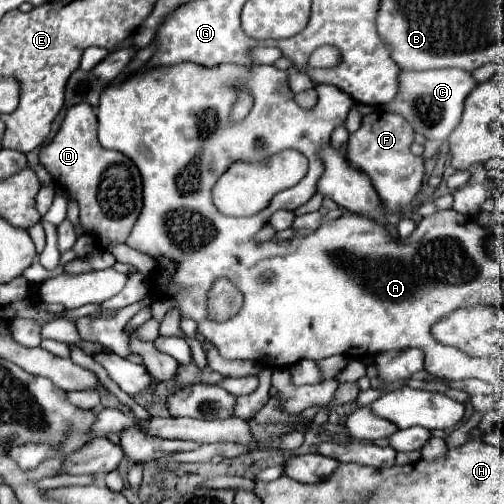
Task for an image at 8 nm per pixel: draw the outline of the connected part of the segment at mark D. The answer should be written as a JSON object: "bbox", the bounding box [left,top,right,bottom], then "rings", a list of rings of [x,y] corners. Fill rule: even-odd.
{"bbox":[39,103,141,247],"rings":[[[89,103],[73,105],[55,135],[55,139],[41,147],[39,161],[51,173],[57,185],[65,187],[71,197],[79,203],[81,225],[85,233],[93,235],[101,247],[107,243],[125,243],[129,237],[135,219],[141,213],[141,175],[131,159],[119,151],[107,151],[97,141],[97,117]],[[115,167],[115,187],[107,183],[101,187],[101,181],[107,179],[107,171]]]}

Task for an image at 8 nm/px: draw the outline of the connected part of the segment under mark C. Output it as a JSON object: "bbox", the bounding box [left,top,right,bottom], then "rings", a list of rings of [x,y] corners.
{"bbox":[383,69,477,141],"rings":[[[433,69],[433,71],[413,71],[413,73],[401,71],[399,95],[389,105],[383,105],[383,109],[401,113],[417,133],[445,141],[461,121],[465,97],[475,89],[475,85],[477,85],[475,77],[461,69]]]}

